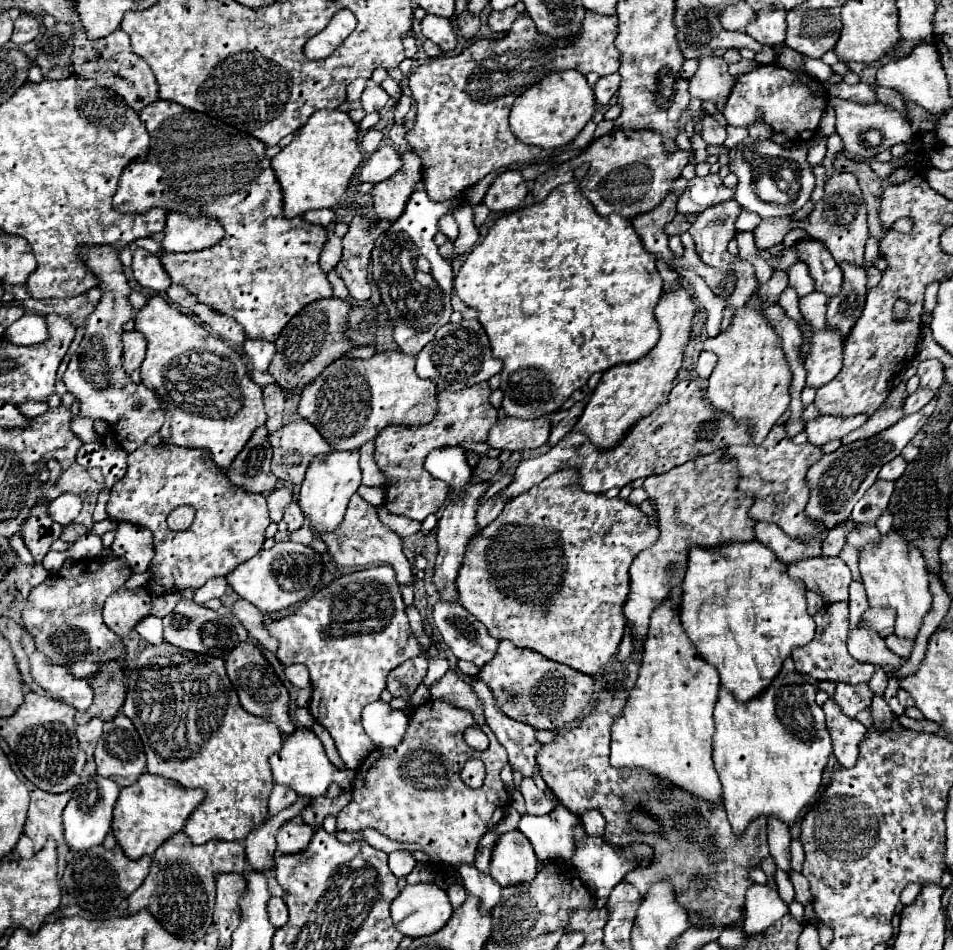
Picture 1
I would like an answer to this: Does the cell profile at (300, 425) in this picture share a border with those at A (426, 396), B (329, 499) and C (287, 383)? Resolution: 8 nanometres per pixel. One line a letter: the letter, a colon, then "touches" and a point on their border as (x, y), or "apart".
A: touches (318, 431)
B: touches (309, 463)
C: apart

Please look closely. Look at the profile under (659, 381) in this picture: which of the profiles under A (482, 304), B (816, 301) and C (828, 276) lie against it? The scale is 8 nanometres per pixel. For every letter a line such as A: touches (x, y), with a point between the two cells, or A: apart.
A: touches (654, 344)
B: apart
C: apart

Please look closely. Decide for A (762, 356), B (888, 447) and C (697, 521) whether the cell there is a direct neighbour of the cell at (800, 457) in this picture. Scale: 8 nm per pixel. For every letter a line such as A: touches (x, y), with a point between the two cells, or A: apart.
A: touches (764, 438)
B: touches (808, 496)
C: touches (744, 492)

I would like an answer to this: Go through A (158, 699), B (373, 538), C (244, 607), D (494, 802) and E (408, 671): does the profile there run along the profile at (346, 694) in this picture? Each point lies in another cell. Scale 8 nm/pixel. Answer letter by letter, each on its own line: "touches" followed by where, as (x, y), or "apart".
A: apart
B: touches (394, 571)
C: touches (273, 636)
D: touches (364, 759)
E: touches (404, 662)

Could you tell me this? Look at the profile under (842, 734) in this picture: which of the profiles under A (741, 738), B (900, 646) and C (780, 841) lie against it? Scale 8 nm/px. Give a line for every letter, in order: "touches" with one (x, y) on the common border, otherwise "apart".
A: touches (827, 729)
B: apart
C: apart

